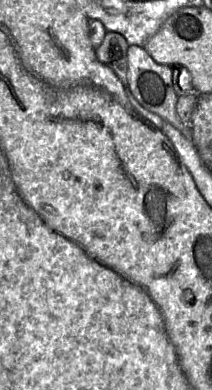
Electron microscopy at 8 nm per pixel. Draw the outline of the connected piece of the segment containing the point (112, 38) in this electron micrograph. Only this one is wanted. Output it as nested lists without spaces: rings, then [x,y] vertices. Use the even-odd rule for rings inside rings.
[[[106,32],[100,46],[95,48],[98,61],[113,70],[125,87],[128,82],[128,48],[126,39],[116,32]]]

